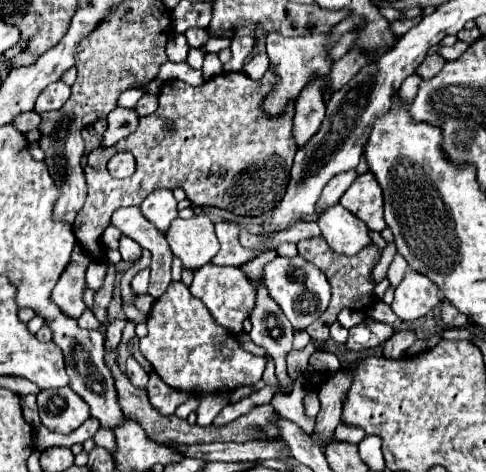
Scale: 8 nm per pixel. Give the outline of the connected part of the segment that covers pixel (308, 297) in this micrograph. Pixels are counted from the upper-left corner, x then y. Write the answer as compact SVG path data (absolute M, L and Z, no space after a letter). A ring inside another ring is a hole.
M276 257L272 263L264 267L266 275L266 285L270 287L270 295L276 299L276 303L282 307L284 315L292 323L294 329L306 329L310 323L314 323L328 307L330 301L330 285L324 277L324 273L308 263L302 257L286 259L286 257Z

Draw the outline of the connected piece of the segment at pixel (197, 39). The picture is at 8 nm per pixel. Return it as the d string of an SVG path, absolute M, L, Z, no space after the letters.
M192 27L192 29L188 29L186 33L186 39L188 39L188 45L190 47L202 47L202 45L206 45L208 43L208 33L204 31L204 29L198 29L198 27Z

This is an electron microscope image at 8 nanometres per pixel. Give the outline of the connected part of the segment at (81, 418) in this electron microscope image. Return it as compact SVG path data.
M70 387L40 391L38 409L42 425L62 435L70 435L90 417L86 401L78 397Z

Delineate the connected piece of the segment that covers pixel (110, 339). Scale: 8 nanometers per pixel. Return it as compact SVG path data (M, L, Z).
M116 319L116 321L112 321L112 323L108 325L106 335L104 335L104 339L106 339L106 341L104 341L104 349L106 349L106 351L114 351L114 349L118 347L124 325L126 325L126 321L122 321L122 319Z

